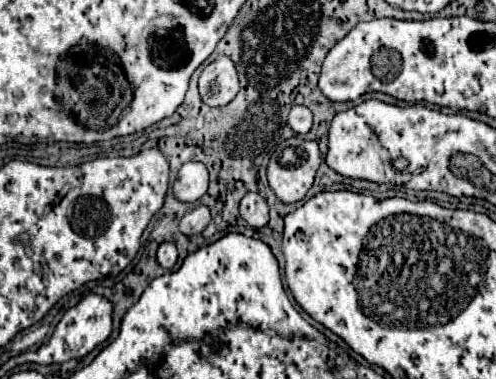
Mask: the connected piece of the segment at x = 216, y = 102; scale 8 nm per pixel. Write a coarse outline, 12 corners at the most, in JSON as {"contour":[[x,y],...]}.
{"contour":[[229,57],[209,63],[199,75],[199,95],[223,107],[239,91]]}

